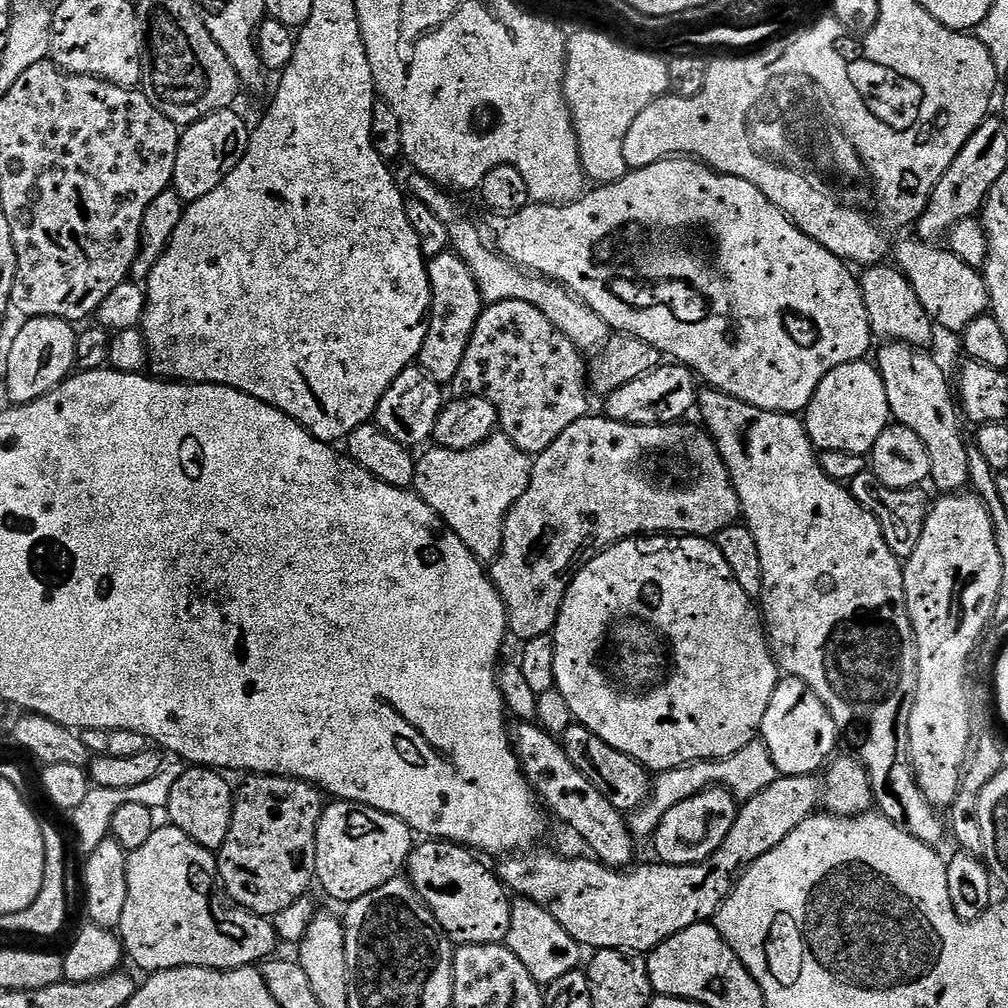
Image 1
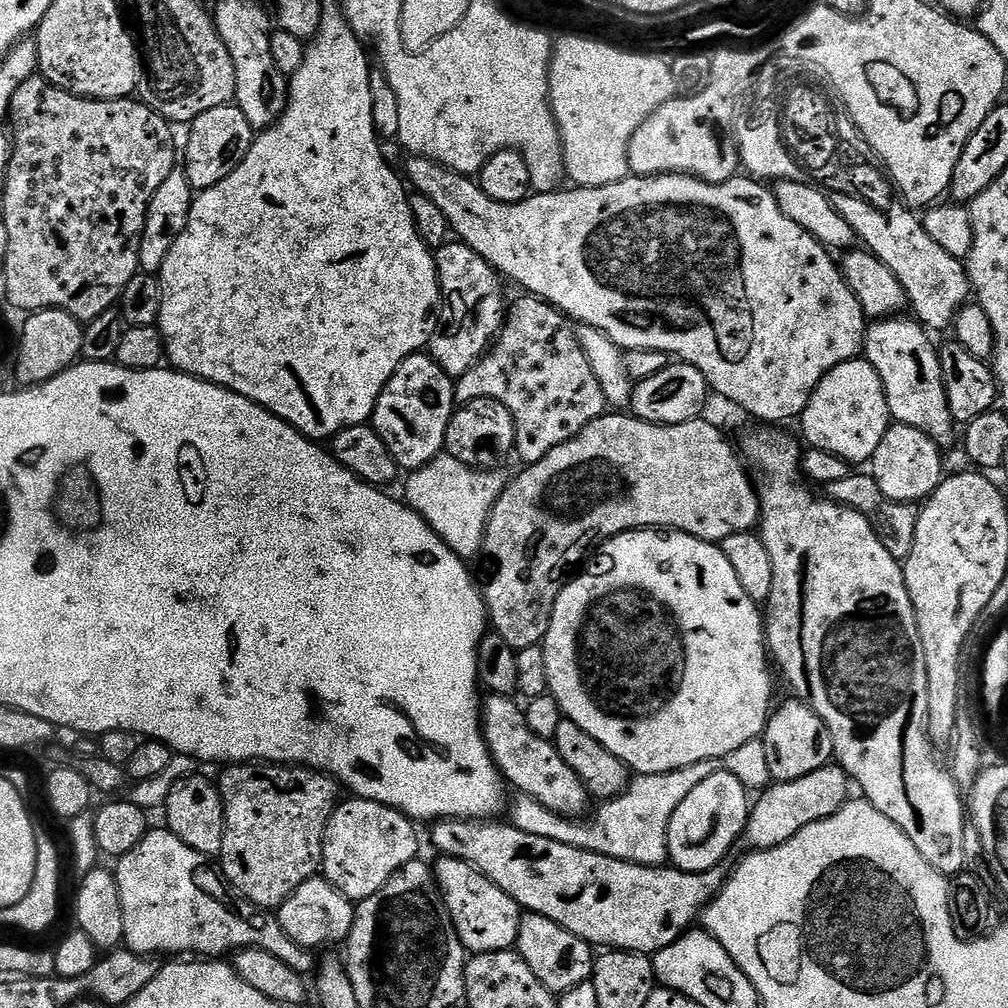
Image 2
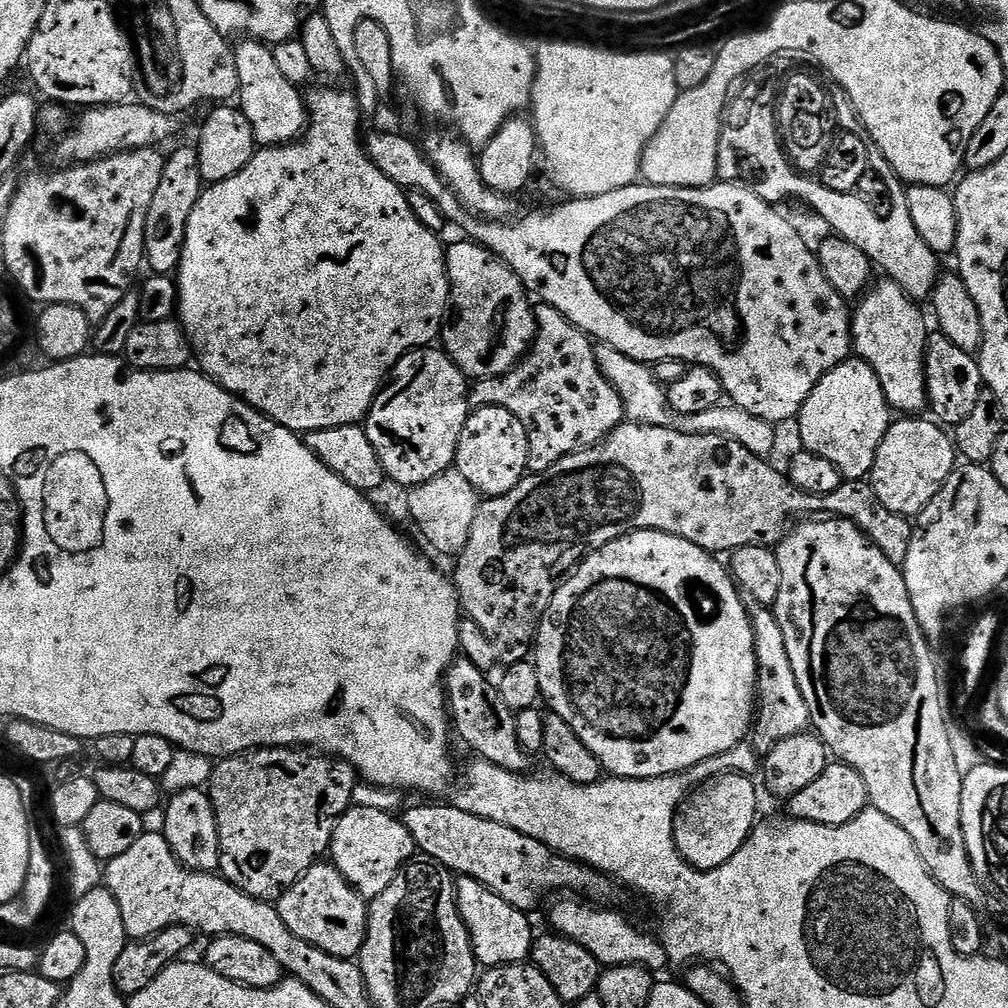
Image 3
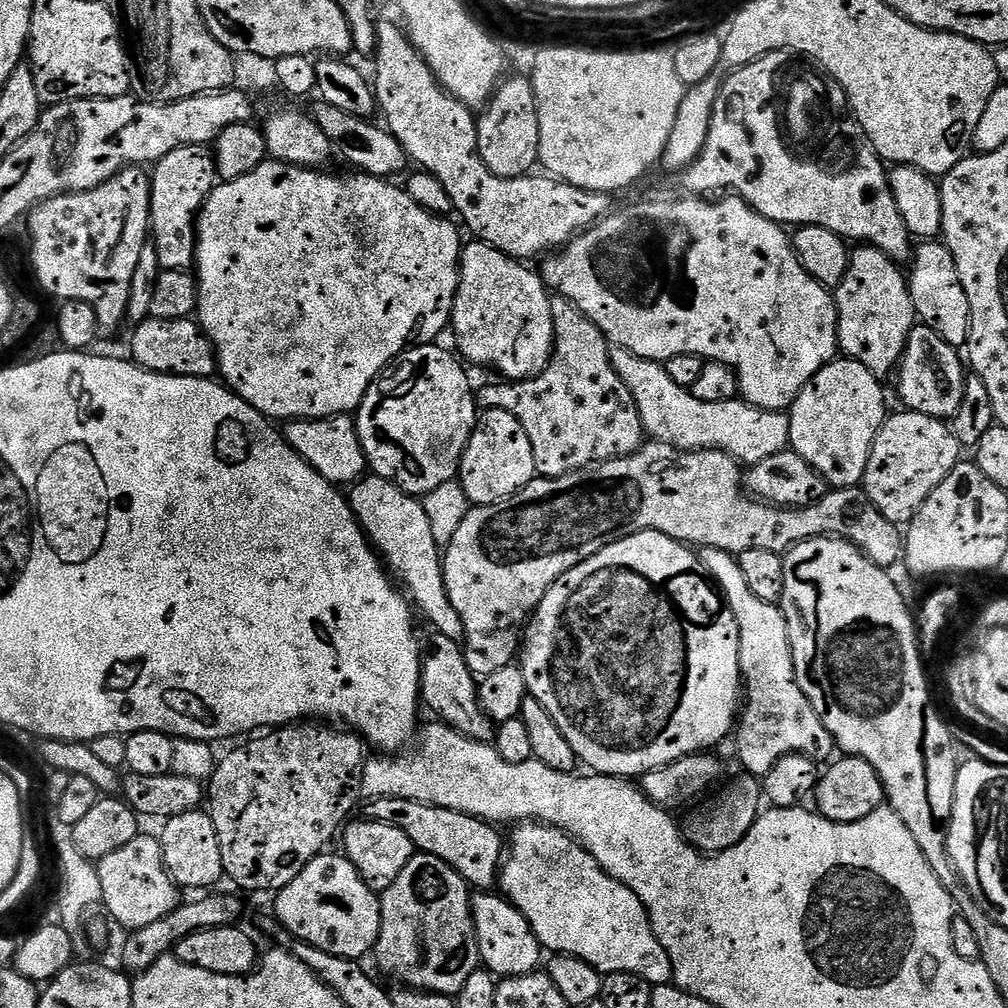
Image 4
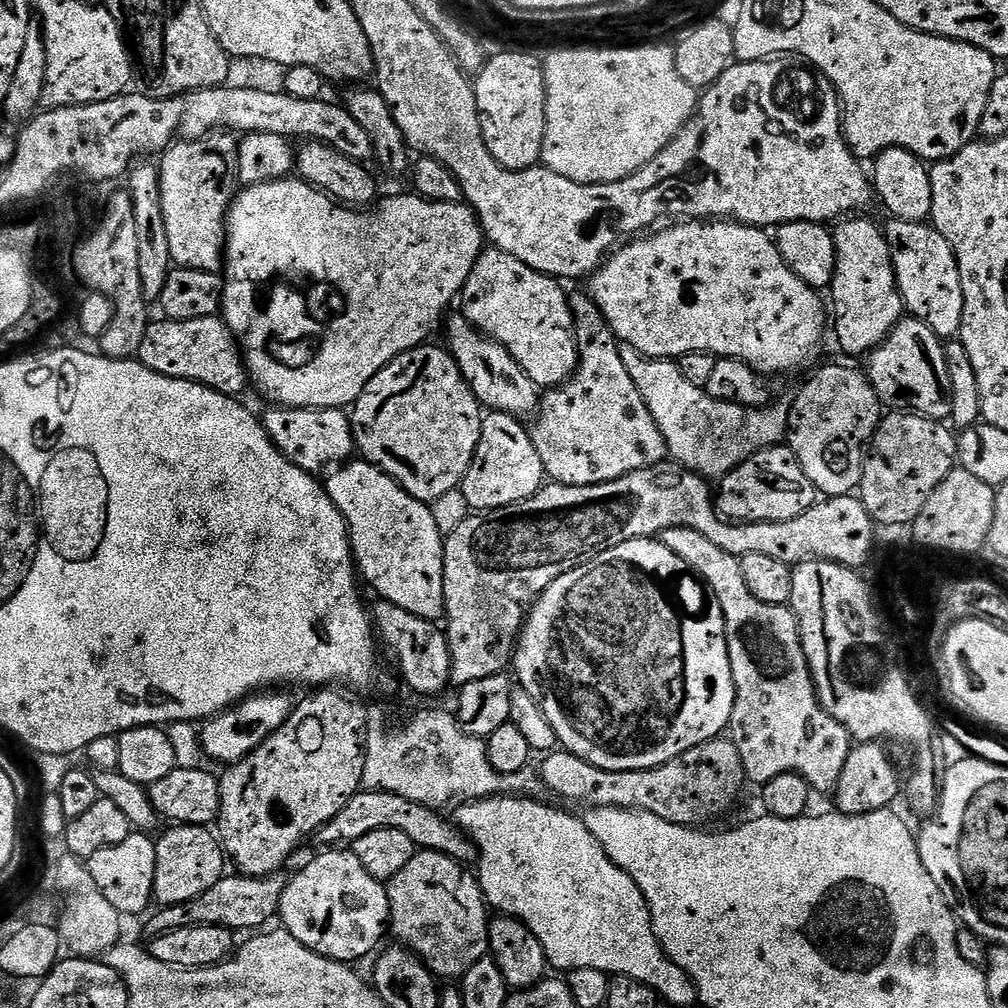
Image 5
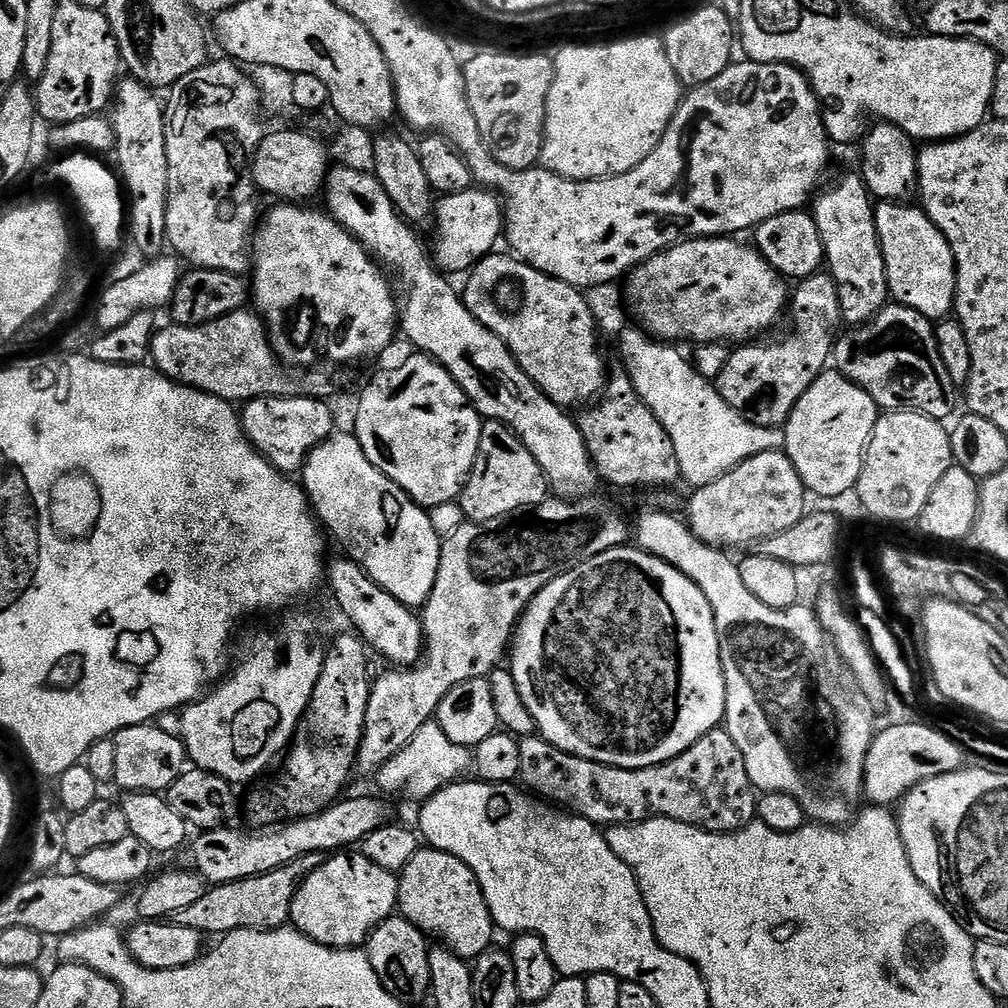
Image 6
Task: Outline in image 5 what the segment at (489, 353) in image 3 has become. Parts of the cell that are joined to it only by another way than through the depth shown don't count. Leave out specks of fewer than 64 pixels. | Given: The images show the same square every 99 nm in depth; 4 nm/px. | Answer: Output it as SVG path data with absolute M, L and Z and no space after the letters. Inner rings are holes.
M488 246L481 252L478 262L474 262L470 278L466 278L466 286L458 297L458 308L477 330L508 350L514 362L518 362L521 370L534 381L537 389L556 388L576 373L576 365L580 362L576 349L576 318L568 305L565 285L559 279L539 273L524 265L518 258Z

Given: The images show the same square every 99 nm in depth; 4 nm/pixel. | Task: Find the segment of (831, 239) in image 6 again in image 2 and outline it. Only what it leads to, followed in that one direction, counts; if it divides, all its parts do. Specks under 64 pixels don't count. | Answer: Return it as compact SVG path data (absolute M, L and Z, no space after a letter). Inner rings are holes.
M885 318L867 325L863 359L878 370L886 394L889 417L895 423L922 430L941 450L952 444L954 421L942 382L942 366L937 345L932 345L929 329L915 319Z

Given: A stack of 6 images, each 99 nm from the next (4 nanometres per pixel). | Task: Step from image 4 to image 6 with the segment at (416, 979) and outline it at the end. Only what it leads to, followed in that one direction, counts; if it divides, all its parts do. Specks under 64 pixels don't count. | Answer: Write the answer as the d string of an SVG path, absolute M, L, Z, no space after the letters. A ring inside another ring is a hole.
M424 846L414 854L414 858L410 858L403 872L399 873L398 879L399 915L414 922L414 926L422 930L425 936L469 962L475 961L487 948L493 947L492 915L486 906L482 886L474 870L470 870L466 862L454 858L454 854L446 854L439 852L437 848Z

